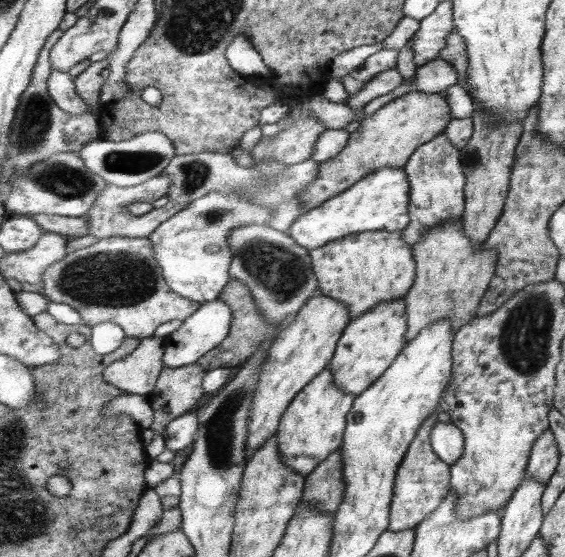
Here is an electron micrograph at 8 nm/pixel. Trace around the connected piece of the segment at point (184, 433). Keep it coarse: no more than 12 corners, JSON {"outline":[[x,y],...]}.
{"outline":[[199,412],[170,423],[167,446],[182,451],[194,445],[200,431]]}

